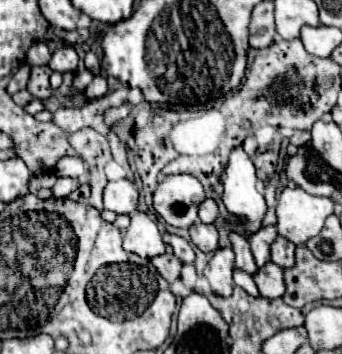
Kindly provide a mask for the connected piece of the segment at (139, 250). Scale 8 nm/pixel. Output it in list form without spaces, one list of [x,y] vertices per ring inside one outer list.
[[[145,212],[131,214],[131,224],[123,236],[123,248],[127,252],[135,252],[141,258],[153,258],[165,252],[157,224]]]

